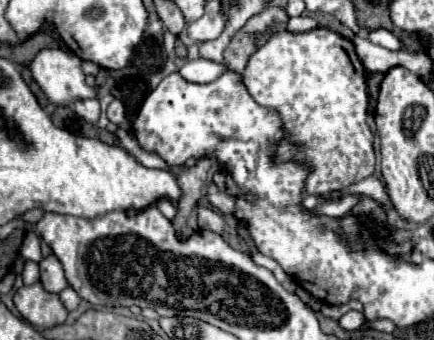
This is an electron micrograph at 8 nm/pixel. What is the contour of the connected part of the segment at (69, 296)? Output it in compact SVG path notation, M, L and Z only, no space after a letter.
M66 287L60 293L60 301L62 301L62 305L66 305L68 311L74 311L78 307L78 303L80 303L80 297L78 297L78 293L72 287Z

